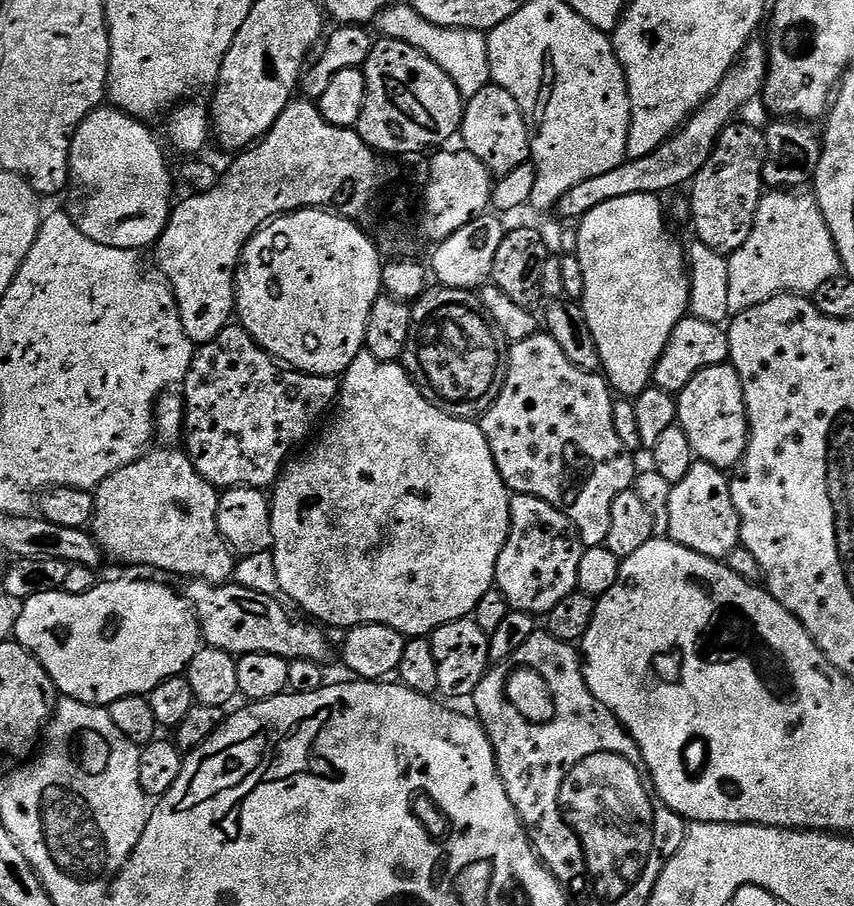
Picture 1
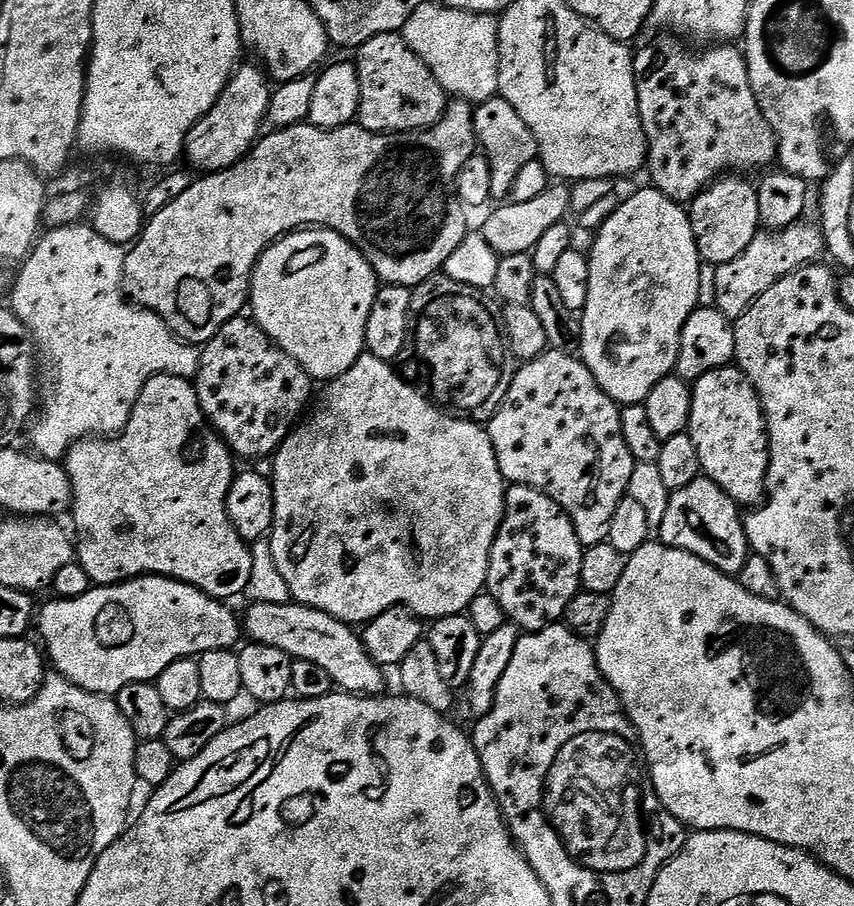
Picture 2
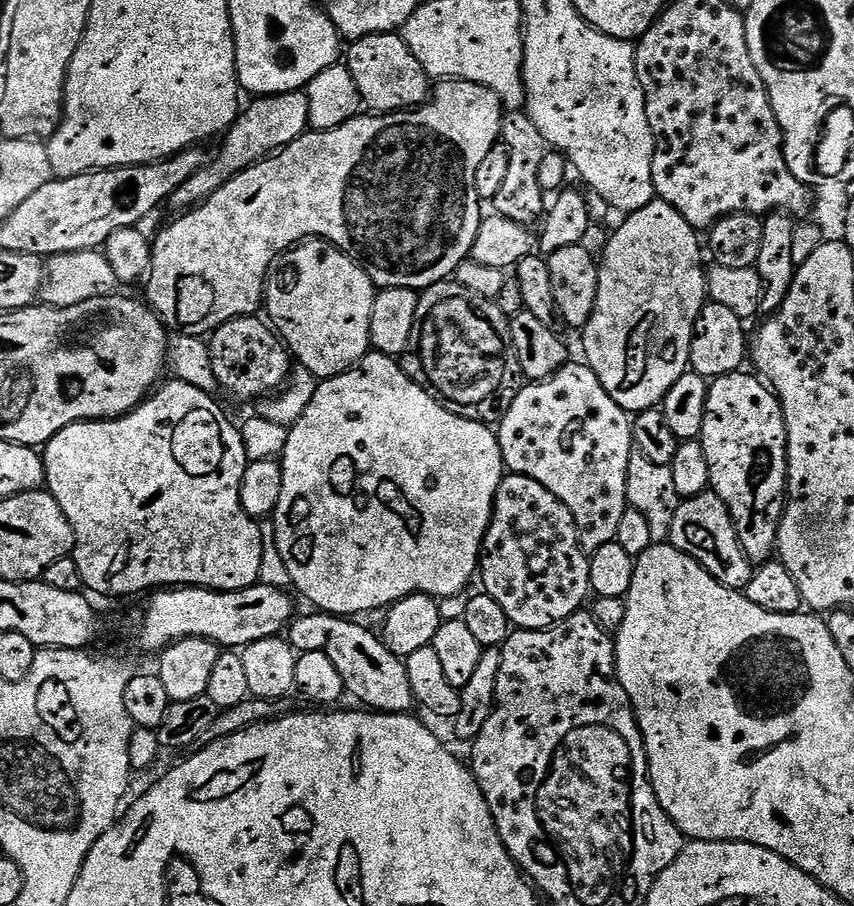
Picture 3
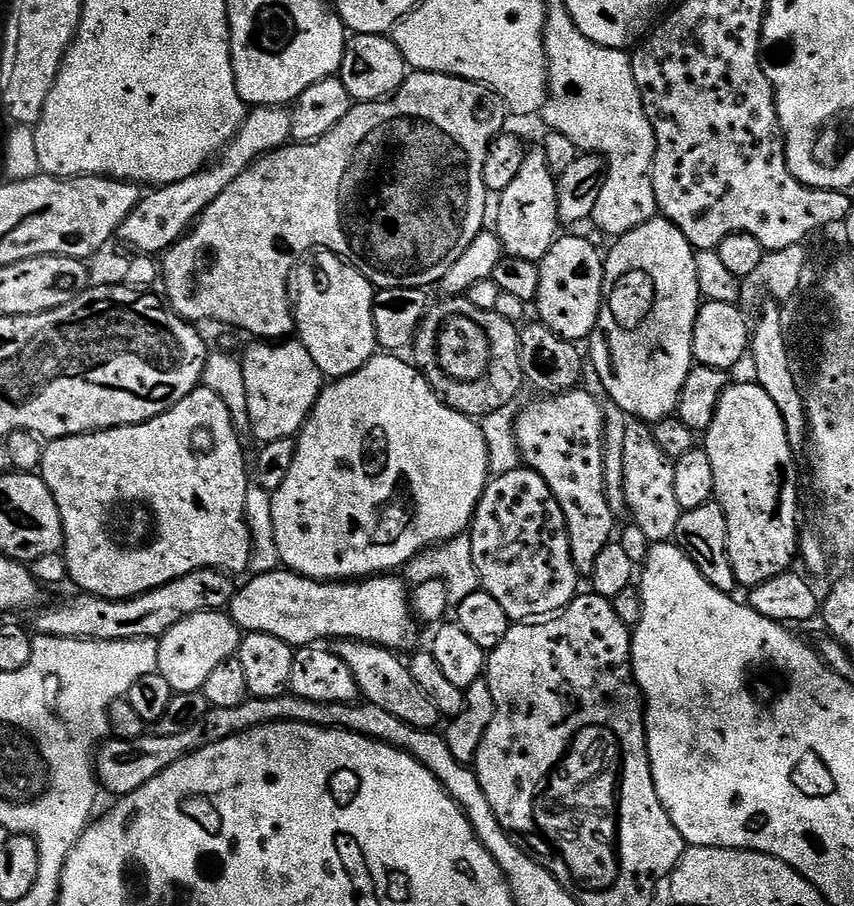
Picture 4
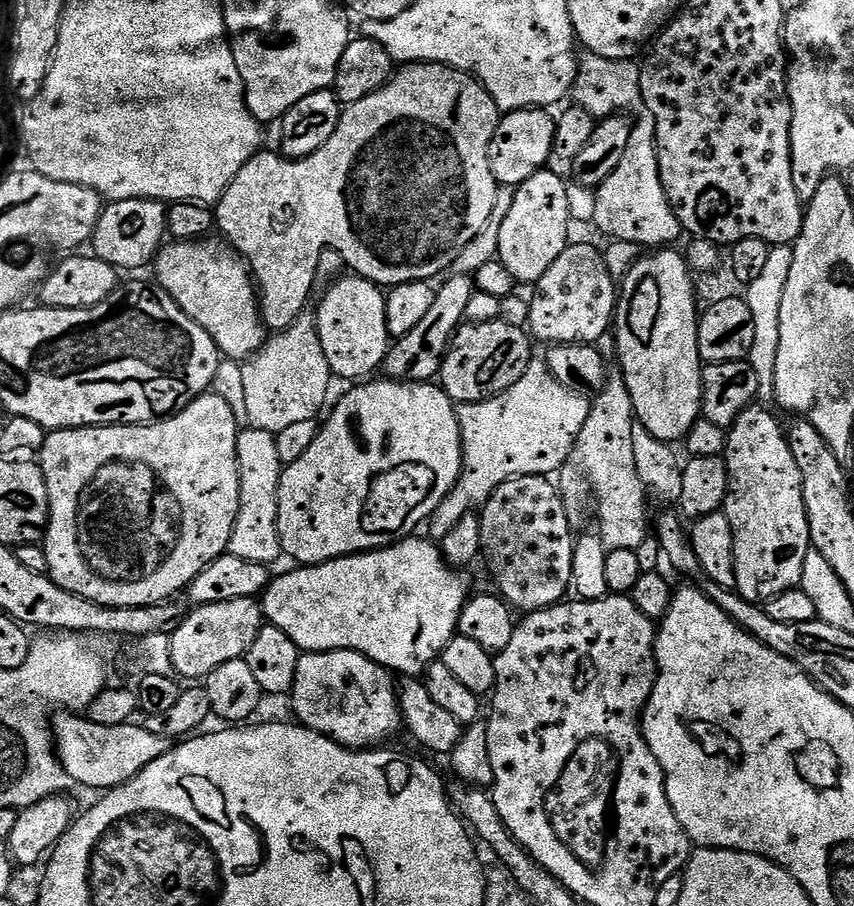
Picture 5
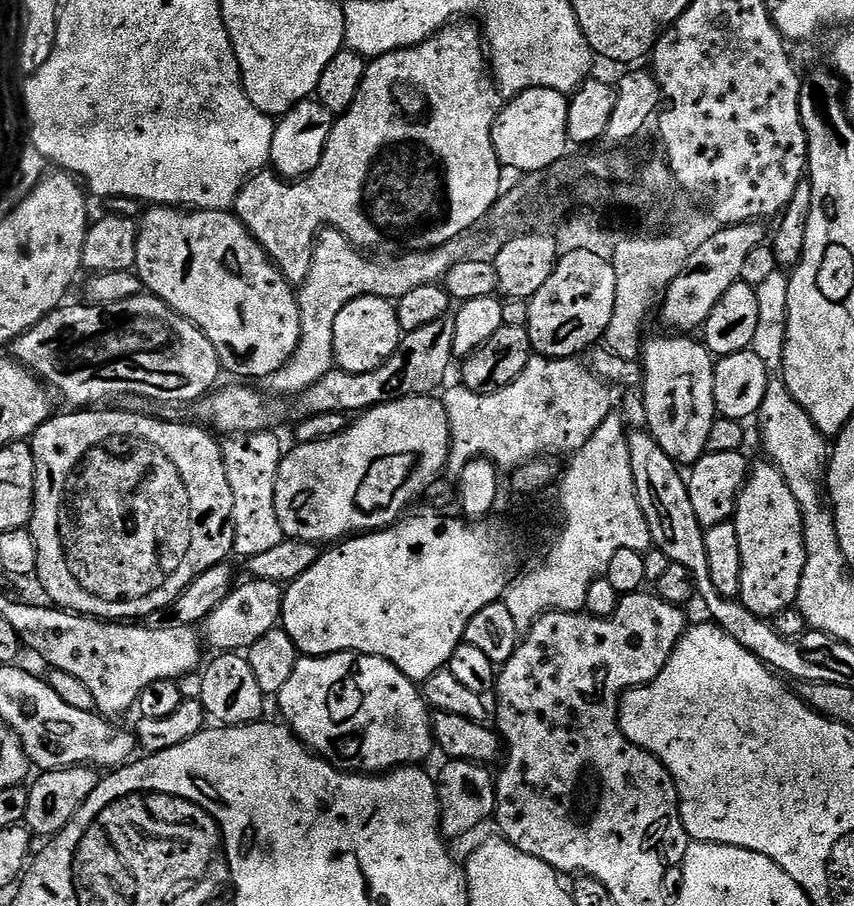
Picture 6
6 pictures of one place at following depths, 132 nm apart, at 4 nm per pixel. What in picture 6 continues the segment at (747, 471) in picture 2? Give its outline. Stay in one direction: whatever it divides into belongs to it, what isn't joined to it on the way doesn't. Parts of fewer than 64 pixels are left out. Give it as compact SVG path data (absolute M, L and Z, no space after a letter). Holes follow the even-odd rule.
M771 462L753 463L748 469L740 497L736 499L734 523L738 534L738 554L742 556L742 578L740 579L740 603L750 610L750 614L761 618L771 618L778 610L786 610L796 603L798 586L802 578L802 570L806 566L806 550L804 549L804 527L798 502L794 502L794 494L786 486L786 480Z

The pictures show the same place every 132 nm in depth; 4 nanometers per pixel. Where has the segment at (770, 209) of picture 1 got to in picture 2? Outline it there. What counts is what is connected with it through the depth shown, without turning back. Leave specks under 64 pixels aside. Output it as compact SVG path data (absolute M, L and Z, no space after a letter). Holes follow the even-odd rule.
M815 223L792 224L783 232L761 230L754 242L750 242L750 246L746 246L746 250L738 254L738 258L734 258L734 262L715 265L714 307L727 320L735 322L759 296L766 294L766 290L774 286L774 282L786 278L786 274L804 268L807 264L817 263L824 255L824 235Z

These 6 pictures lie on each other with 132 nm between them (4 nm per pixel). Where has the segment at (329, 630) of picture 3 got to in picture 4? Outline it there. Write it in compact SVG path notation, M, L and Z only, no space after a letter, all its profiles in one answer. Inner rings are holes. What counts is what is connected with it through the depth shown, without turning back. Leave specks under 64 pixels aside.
M337 640L331 645L330 651L342 658L346 666L350 666L359 695L367 703L382 706L382 710L402 718L402 722L410 722L410 726L433 730L441 727L442 717L438 706L434 706L434 702L430 702L430 698L418 690L418 682L414 682L407 663L403 659L400 661L393 649L381 648L378 644L364 644L361 640Z

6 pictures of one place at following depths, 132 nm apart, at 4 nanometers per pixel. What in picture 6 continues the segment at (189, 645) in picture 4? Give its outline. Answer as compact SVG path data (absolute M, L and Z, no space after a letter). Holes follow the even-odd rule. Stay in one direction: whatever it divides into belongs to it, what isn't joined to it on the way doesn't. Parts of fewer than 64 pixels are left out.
M255 578L247 581L249 584L237 583L232 593L208 615L202 625L202 636L217 653L225 652L239 653L241 650L251 648L262 634L277 627L282 620L282 609L284 606L284 592L281 585Z

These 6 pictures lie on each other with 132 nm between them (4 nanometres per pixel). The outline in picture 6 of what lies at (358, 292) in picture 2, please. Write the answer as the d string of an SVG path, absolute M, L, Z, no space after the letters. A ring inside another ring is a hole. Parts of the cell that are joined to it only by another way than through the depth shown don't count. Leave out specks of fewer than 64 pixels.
M381 296L354 298L354 302L342 306L342 314L334 318L332 349L339 371L342 372L369 372L382 366L382 362L386 362L396 353L401 339L396 305Z

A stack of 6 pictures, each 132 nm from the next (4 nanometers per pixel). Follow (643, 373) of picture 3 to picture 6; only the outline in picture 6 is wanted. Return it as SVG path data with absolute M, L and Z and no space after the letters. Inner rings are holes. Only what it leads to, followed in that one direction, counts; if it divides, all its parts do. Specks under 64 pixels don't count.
M664 334L642 348L647 431L677 465L691 466L708 451L710 426L718 419L714 402L714 357L699 339Z

